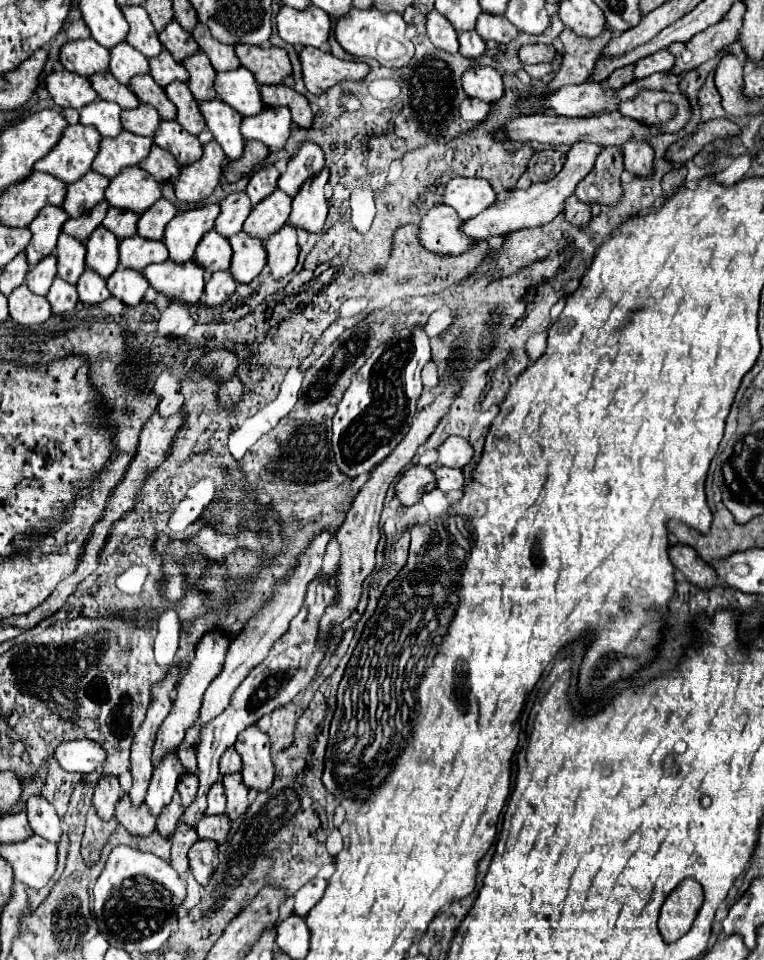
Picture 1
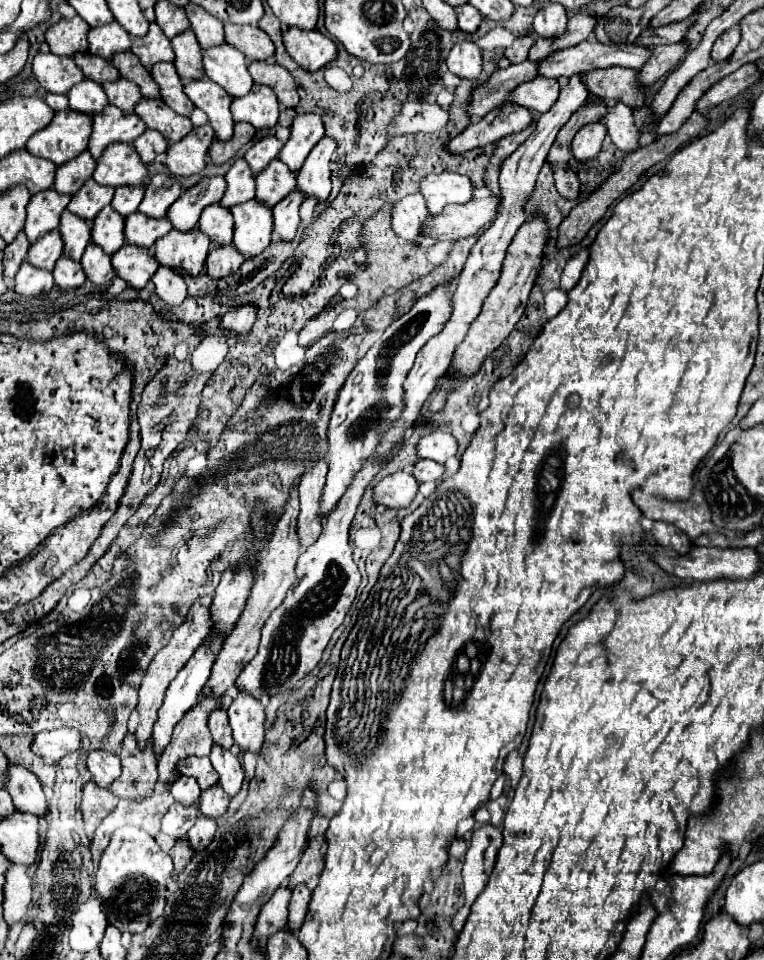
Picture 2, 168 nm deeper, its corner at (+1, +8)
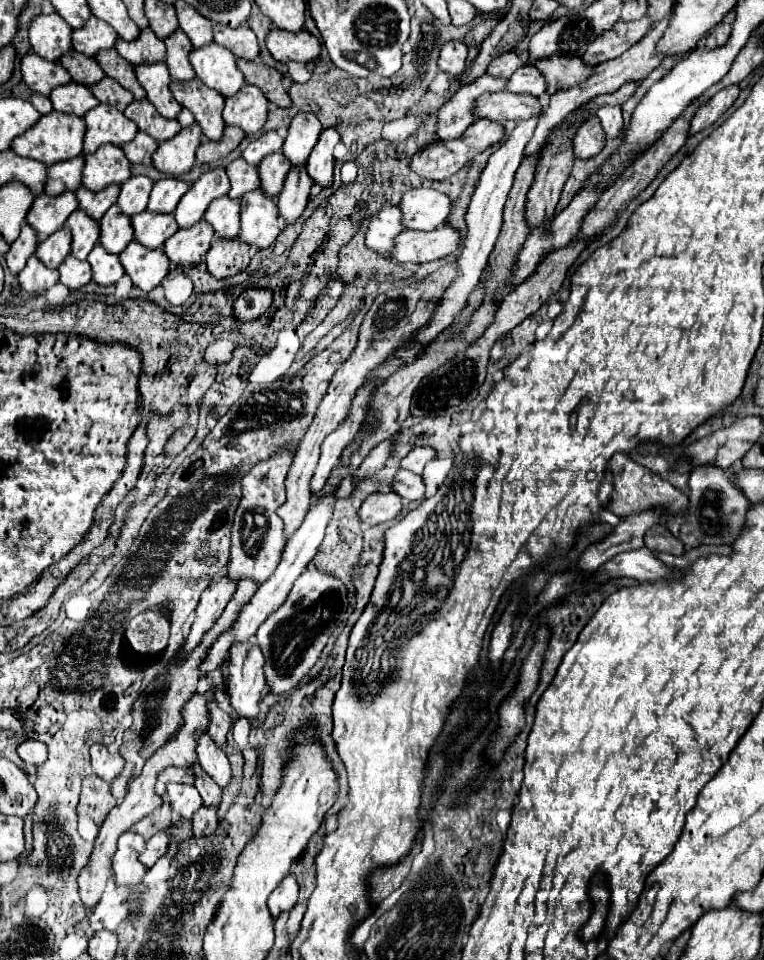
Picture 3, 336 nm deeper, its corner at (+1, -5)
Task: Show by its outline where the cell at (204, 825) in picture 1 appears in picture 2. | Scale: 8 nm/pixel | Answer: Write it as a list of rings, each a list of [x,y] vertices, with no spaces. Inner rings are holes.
[[[220,786],[210,788],[208,792],[200,794],[200,812],[206,818],[222,816],[228,810],[228,804],[230,804],[230,798]]]

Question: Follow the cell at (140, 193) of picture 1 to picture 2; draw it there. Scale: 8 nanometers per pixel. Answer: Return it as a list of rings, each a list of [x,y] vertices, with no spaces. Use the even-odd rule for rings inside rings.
[[[112,144],[96,162],[94,180],[102,186],[146,186],[148,170],[132,144]]]

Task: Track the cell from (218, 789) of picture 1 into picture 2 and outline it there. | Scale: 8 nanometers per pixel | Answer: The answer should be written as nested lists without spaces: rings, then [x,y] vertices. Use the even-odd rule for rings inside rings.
[[[192,756],[192,760],[184,760],[184,764],[180,764],[180,772],[184,776],[194,776],[202,788],[202,792],[210,790],[212,786],[218,784],[218,776],[216,770],[212,768],[210,758],[196,758]]]

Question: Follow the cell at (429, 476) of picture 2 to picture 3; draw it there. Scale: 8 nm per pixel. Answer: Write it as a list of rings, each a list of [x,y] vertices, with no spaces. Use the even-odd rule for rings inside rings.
[[[400,469],[392,479],[392,491],[398,493],[404,501],[416,501],[416,499],[424,499],[426,487],[420,475]]]

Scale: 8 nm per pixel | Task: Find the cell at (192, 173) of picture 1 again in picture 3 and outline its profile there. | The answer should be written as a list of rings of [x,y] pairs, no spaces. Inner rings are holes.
[[[194,123],[186,129],[180,129],[176,137],[158,143],[152,155],[152,163],[164,175],[170,175],[170,177],[184,175],[192,169],[194,155],[200,143],[202,143],[202,129],[200,125]]]

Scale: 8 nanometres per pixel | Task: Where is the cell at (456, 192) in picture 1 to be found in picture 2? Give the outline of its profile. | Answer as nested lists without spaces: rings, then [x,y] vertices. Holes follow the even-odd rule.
[[[458,172],[430,174],[420,182],[420,192],[426,198],[428,210],[440,214],[448,204],[466,204],[474,196],[474,184]]]

